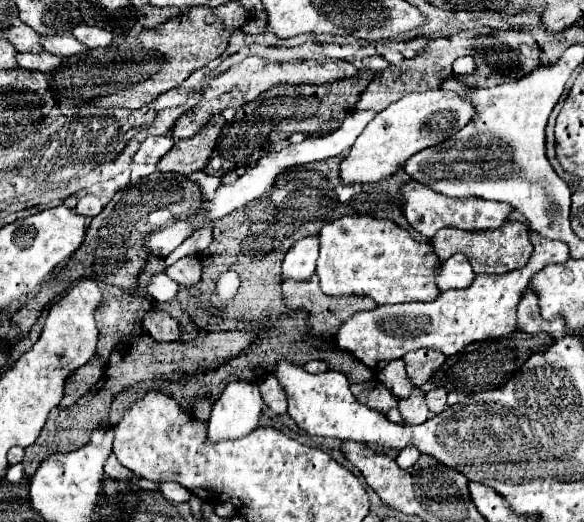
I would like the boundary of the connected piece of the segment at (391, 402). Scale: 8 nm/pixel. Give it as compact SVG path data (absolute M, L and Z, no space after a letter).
M369 380L363 384L351 384L351 392L361 404L365 404L371 410L377 410L381 414L387 414L391 408L399 406L399 400L379 380Z

